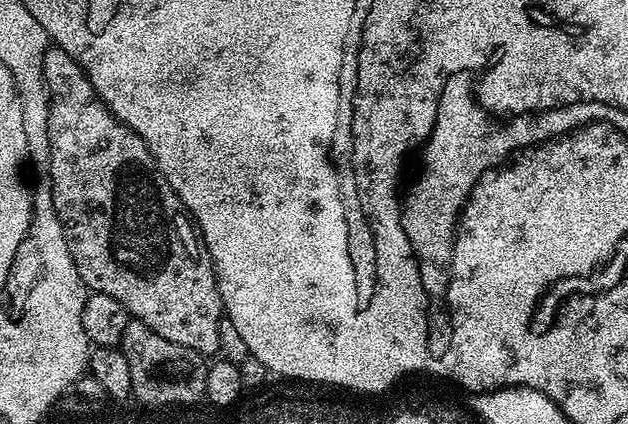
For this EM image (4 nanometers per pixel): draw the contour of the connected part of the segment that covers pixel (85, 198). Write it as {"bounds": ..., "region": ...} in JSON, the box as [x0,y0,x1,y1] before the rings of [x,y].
{"bounds":[43,46,225,358],"region":[[[54,46],[48,47],[43,58],[43,87],[47,89],[51,105],[47,129],[49,130],[49,154],[51,155],[49,183],[53,194],[53,206],[57,210],[57,218],[61,218],[61,226],[65,230],[65,238],[69,242],[69,254],[73,254],[73,262],[77,266],[77,274],[81,274],[81,282],[91,292],[109,294],[109,298],[117,298],[117,302],[121,302],[121,306],[125,306],[128,317],[145,322],[145,326],[149,326],[149,330],[161,334],[161,338],[169,338],[169,342],[177,342],[177,346],[189,346],[189,350],[197,350],[204,358],[214,357],[219,350],[221,322],[225,319],[223,299],[215,277],[215,267],[211,261],[209,250],[203,245],[203,238],[199,235],[198,228],[195,227],[195,221],[191,219],[191,214],[181,202],[181,198],[177,198],[173,186],[169,186],[169,182],[161,174],[149,146],[145,146],[145,142],[132,128],[125,126],[122,120],[118,120],[103,105],[82,66],[73,62],[73,58],[69,58],[69,54],[65,54],[65,50]]]}

